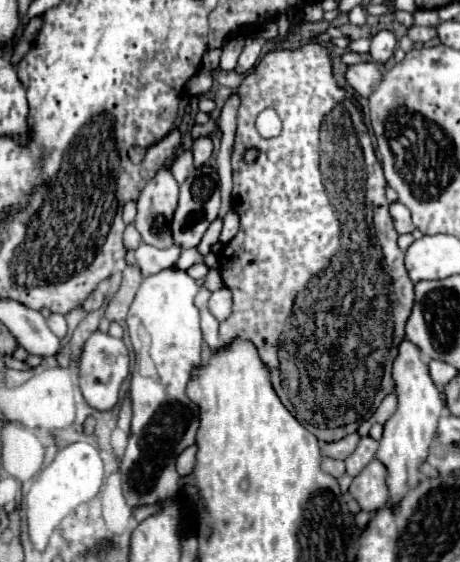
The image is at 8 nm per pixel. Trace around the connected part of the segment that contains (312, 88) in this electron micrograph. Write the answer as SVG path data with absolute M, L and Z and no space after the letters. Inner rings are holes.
M306 43L306 45L302 45L302 47L298 47L298 49L294 49L294 51L286 51L286 49L278 49L278 51L270 51L270 53L266 53L266 55L264 55L264 57L262 57L262 61L260 61L260 63L258 63L258 65L256 65L256 67L254 67L254 69L252 69L252 71L250 71L250 73L248 73L248 75L246 75L246 77L244 77L244 81L242 81L242 85L240 85L240 87L238 87L238 93L240 93L240 99L242 99L242 103L240 103L240 109L238 109L238 129L236 129L236 141L234 141L234 153L232 153L232 175L234 175L234 191L232 191L232 205L234 205L234 211L236 211L236 213L238 213L238 215L240 215L240 231L238 231L238 235L236 235L236 237L234 237L234 239L232 239L232 241L230 241L230 243L228 243L228 245L226 245L226 247L224 247L224 249L222 249L222 253L220 253L220 255L218 255L218 257L220 257L220 273L222 273L222 277L224 277L224 281L226 281L226 285L228 285L228 289L230 289L230 291L232 291L232 295L234 295L234 309L232 309L232 315L230 315L230 317L228 317L228 319L226 319L226 321L224 321L224 323L220 323L220 335L226 335L226 339L230 339L230 335L234 335L234 337L236 337L236 335L240 335L240 337L246 337L246 339L252 339L252 341L254 341L254 343L258 343L258 345L256 345L256 347L258 347L258 351L260 351L260 357L262 357L262 359L264 359L264 361L266 361L266 365L268 365L268 367L270 367L270 373L272 373L272 385L274 385L274 391L276 391L276 393L278 393L278 397L280 397L280 399L282 399L282 403L284 403L284 405L286 405L286 409L288 409L288 411L290 411L290 413L292 413L292 415L294 415L294 417L296 417L296 419L298 419L298 421L300 421L300 423L302 423L302 425L304 425L304 427L308 427L308 429L310 429L310 431L312 431L312 433L314 433L314 435L316 435L316 437L318 437L318 439L320 439L320 441L326 441L326 443L332 443L332 441L338 441L338 439L342 439L342 437L346 437L346 435L348 435L348 433L352 433L352 431L356 431L356 429L358 429L358 425L360 425L360 423L362 423L362 421L366 421L366 419L368 419L368 417L372 417L372 415L374 415L374 411L376 411L376 409L378 409L378 405L380 405L380 403L382 403L382 399L384 399L384 397L386 397L386 395L388 395L388 393L390 393L390 391L392 391L392 389L394 389L394 383L392 383L392 363L386 363L386 351L390 351L390 343L392 343L392 333L394 333L394 349L398 349L398 345L400 345L400 343L402 343L402 341L404 341L404 337L406 337L406 335L404 335L404 325L406 325L406 321L408 321L408 317L410 317L410 311L412 311L412 305L414 305L414 283L412 283L412 281L410 281L410 277L408 277L408 271L406 271L406 267L404 267L404 251L402 251L402 249L400 249L400 247L396 247L396 239L398 239L398 233L396 233L396 229L394 229L394 223L392 223L392 217L390 217L390 213L388 213L388 201L386 201L386 195L384 195L384 193L386 193L386 179L384 179L384 173L382 173L382 165L380 165L380 161L378 161L378 159L376 159L376 155L375 155L375 156L371 156L371 157L374 157L374 161L366 161L366 159L368 159L368 157L366 157L366 155L362 155L362 148L370 148L370 147L373 147L373 144L372 144L372 140L371 140L371 137L370 137L370 135L369 135L369 133L368 133L368 127L366 127L366 125L364 125L364 121L362 121L362 115L360 115L360 109L358 109L358 111L356 111L356 105L354 105L354 99L352 99L352 95L350 95L350 93L348 93L348 91L346 91L346 89L342 89L342 87L338 87L338 85L336 85L336 79L334 79L334 71L332 71L332 69L330 69L330 53L328 53L328 49L326 49L326 47L324 47L324 45L320 45L320 43ZM344 101L348 101L348 111L350 111L350 113L352 113L352 119L354 119L354 123L352 123L352 119L350 119L350 113L348 113L348 111L346 111L346 109L342 109L342 107L336 107L336 105L338 105L338 103L342 103L342 105L344 105ZM264 107L272 107L272 109L274 109L274 111L276 111L276 113L278 113L278 117L284 117L284 127L282 127L282 135L278 135L278 137L270 137L270 139L264 139L264 137L260 137L260 135L258 135L258 133L256 133L256 125L254 125L254 121L256 121L256 117L258 117L258 113L260 113L260 111L264 111ZM248 147L258 147L258 149L260 149L260 155L258 155L258 159L256 159L256 161L254 161L254 163L244 163L244 151L246 151L246 149L248 149ZM362 187L366 187L366 197L364 197L364 203L366 203L366 209L364 209L364 213L366 213L366 215L362 215ZM338 219L340 219L340 223L342 223L342 243L340 243L340 249L338 249L338 253L336 253L336 255L334 255L334 251L336 251L336 247L338 247L338 241L340 241L340 223L338 223ZM378 275L386 275L386 279L388 279L388 285L386 285L386 287L388 287L388 289L390 289L390 297L388 297L388 299L386 299L386 301L380 301L380 297L378 297L378 295L380 295L380 283L378 283L378 281L380 281L380 279L378 279ZM302 371L308 371L308 375L310 375L310 379L312 379L312 387L314 387L314 407L312 407L312 409L310 409L310 411L308 411L308 409L306 409L306 407L310 407L310 403L306 403L306 401L304 401L304 399L302 399L302 397L304 397L304 395L306 395L306 391L302 391L302 389L304 389L304 385L302 385L302 377L300 377L300 373L302 373Z

